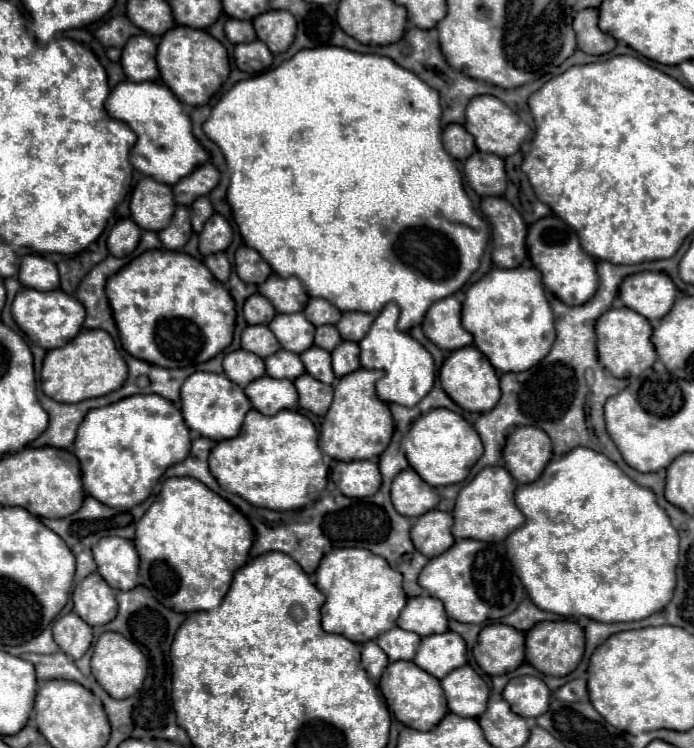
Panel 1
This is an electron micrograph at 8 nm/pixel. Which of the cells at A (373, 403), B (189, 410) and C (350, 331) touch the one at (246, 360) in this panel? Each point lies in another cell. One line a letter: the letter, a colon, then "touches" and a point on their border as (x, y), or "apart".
A: apart
B: touches (233, 380)
C: apart

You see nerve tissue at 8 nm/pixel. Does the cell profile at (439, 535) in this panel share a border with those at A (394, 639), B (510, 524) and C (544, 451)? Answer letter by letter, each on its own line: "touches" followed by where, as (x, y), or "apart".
A: apart
B: touches (451, 526)
C: apart

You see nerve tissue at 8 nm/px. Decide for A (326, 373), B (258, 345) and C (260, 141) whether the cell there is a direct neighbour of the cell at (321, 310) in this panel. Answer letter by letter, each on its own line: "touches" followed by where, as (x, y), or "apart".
A: apart
B: apart
C: touches (328, 301)

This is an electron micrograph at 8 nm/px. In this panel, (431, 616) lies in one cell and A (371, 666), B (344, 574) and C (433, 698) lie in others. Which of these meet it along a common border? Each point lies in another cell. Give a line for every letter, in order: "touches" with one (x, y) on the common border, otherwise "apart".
A: apart
B: touches (401, 611)
C: apart

